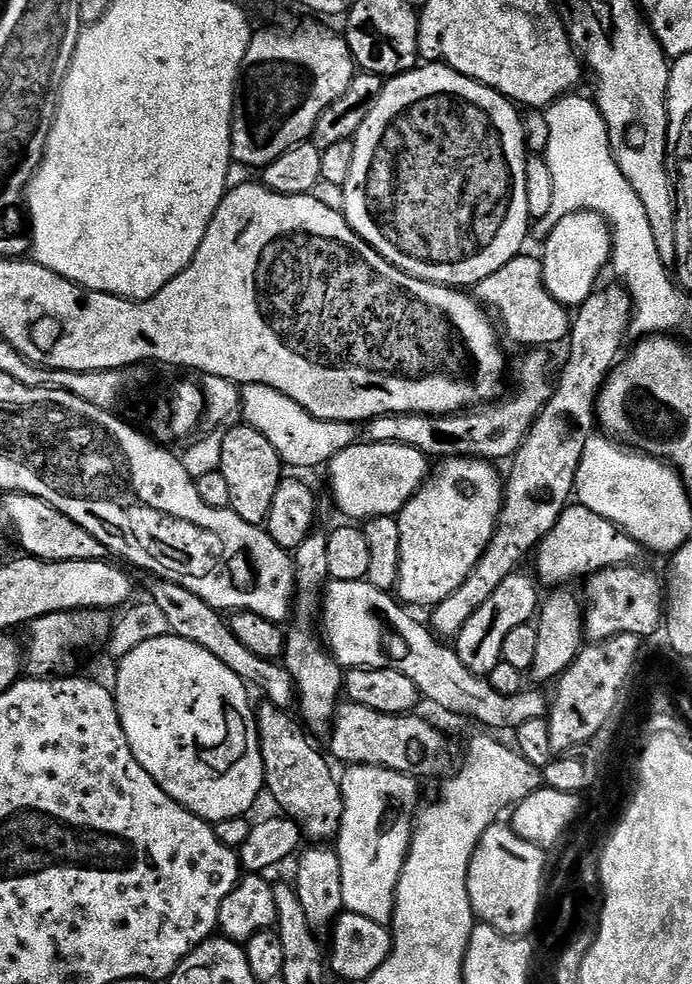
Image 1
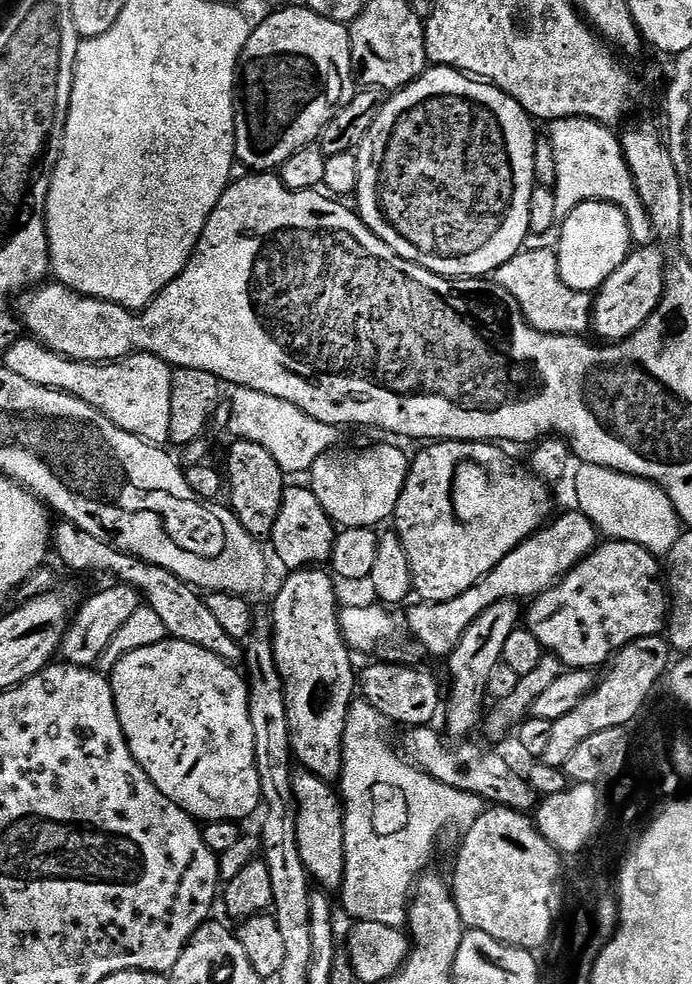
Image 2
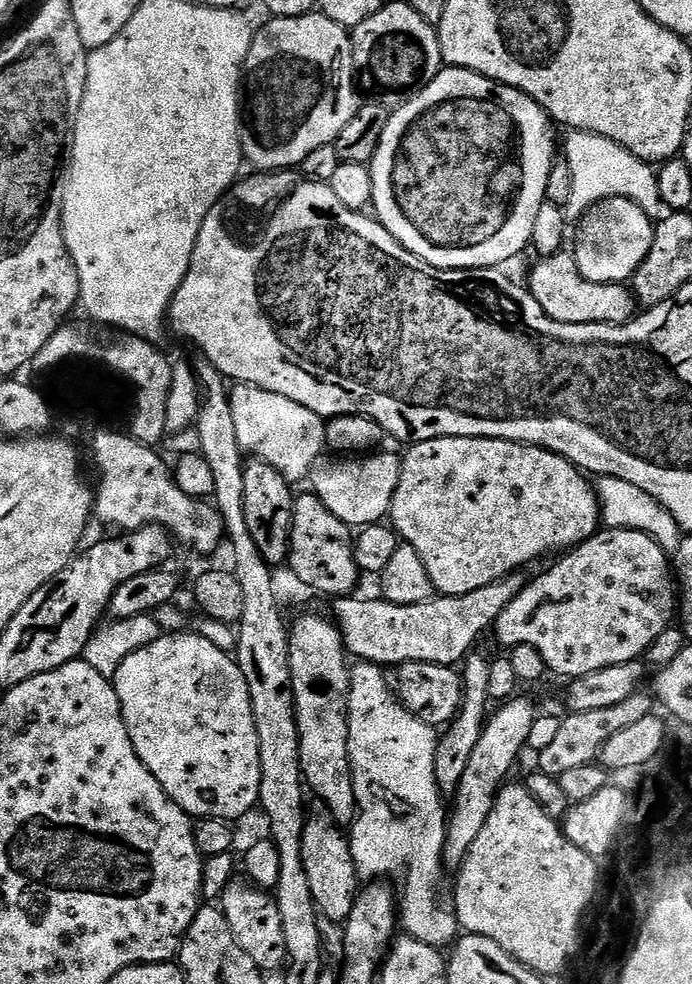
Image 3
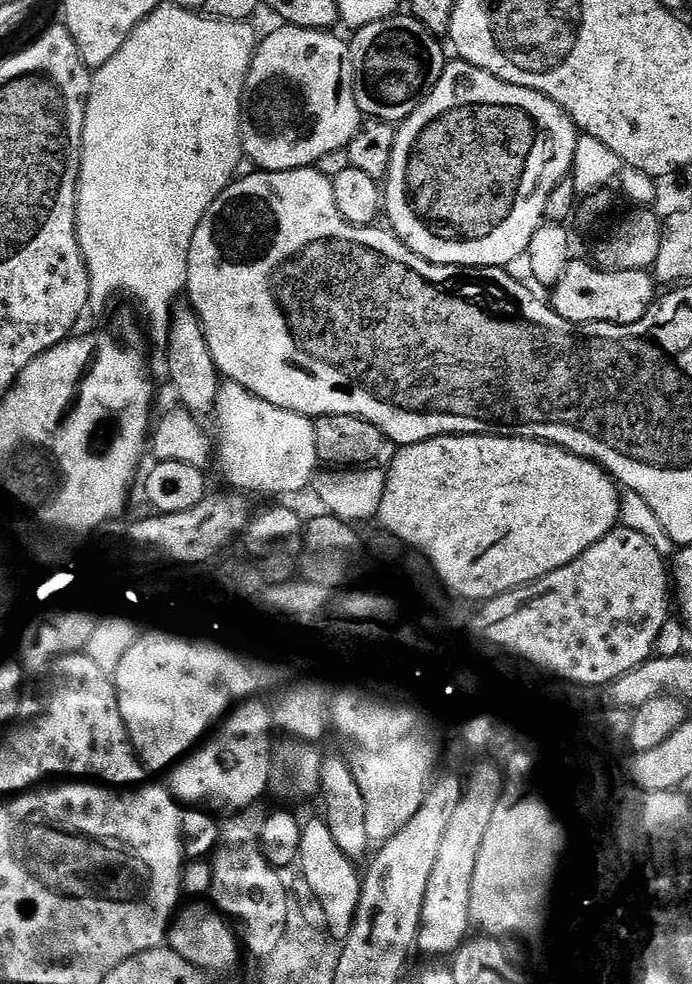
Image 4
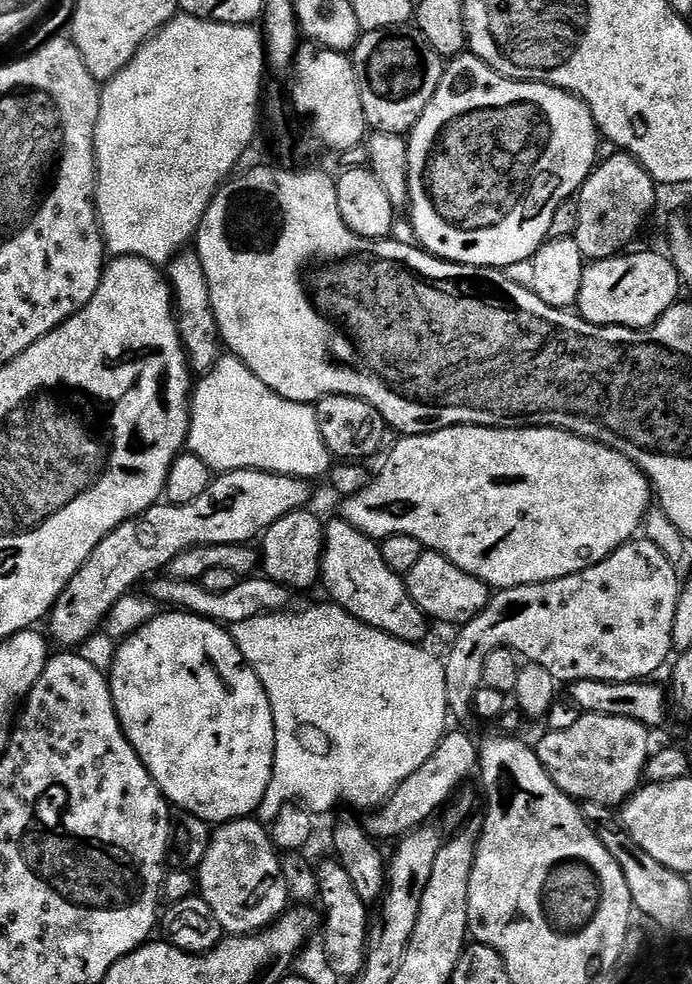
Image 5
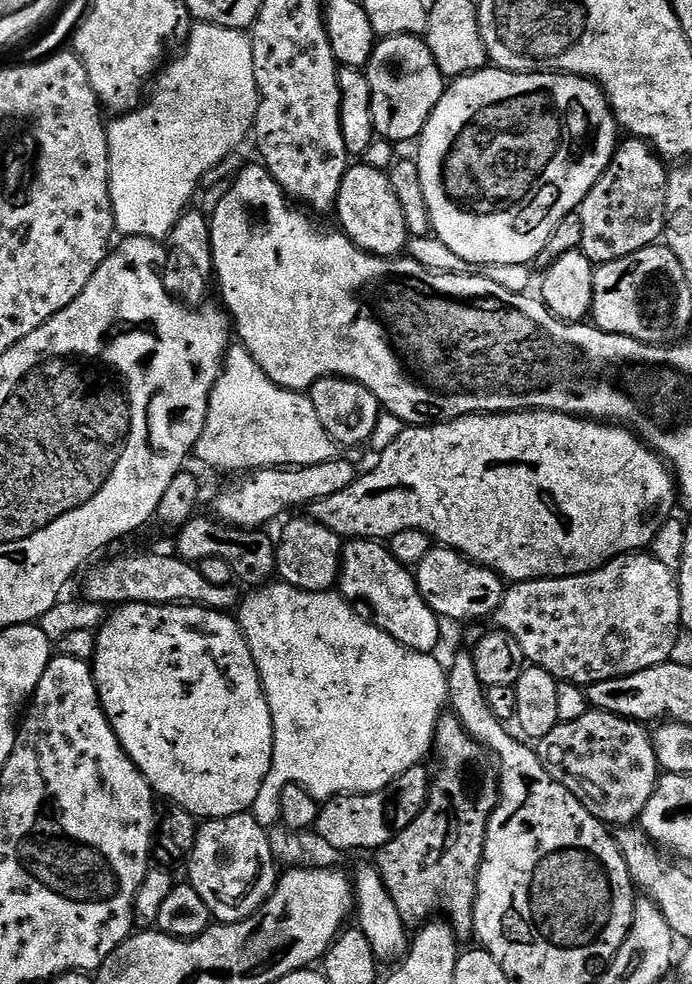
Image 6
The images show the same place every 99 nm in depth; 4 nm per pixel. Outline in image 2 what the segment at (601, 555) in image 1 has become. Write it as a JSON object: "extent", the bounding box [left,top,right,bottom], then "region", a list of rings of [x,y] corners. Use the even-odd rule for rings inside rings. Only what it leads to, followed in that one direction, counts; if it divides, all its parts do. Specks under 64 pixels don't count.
{"extent":[406,511,598,658],"region":[[[571,511],[562,513],[560,517],[557,515],[539,532],[510,550],[510,554],[506,554],[506,558],[502,558],[502,562],[498,562],[490,574],[470,586],[470,590],[458,594],[458,598],[437,604],[416,602],[406,615],[406,627],[421,649],[441,658],[451,656],[458,642],[462,642],[462,634],[466,634],[466,630],[470,630],[472,623],[486,614],[490,606],[503,600],[531,601],[559,584],[568,572],[577,568],[598,546],[598,531],[584,512]]]}

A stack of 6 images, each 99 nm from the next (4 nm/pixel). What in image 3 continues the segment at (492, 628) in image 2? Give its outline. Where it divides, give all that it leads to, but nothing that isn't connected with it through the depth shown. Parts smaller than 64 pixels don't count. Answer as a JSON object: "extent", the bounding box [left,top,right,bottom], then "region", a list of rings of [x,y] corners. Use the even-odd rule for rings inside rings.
{"extent":[434,655,490,797],"region":[[[469,655],[463,661],[464,697],[460,703],[458,714],[439,733],[434,754],[434,774],[445,797],[455,797],[458,786],[462,782],[462,774],[470,763],[470,754],[474,754],[474,746],[478,746],[478,738],[482,738],[482,730],[490,715],[490,660],[489,657]]]}

